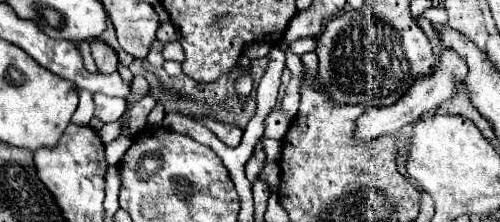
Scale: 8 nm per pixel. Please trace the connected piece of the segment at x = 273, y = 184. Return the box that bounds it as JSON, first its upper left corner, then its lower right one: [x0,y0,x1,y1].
[259,163,279,193]

